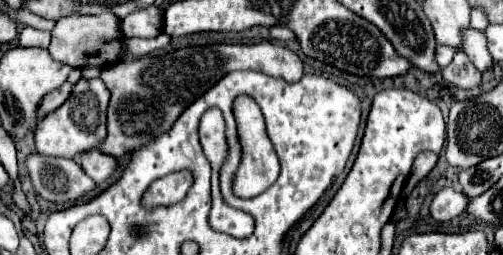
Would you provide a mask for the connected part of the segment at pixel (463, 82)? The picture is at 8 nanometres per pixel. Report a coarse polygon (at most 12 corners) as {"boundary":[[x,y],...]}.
{"boundary":[[458,51],[442,77],[460,89],[480,85],[482,73]]}

